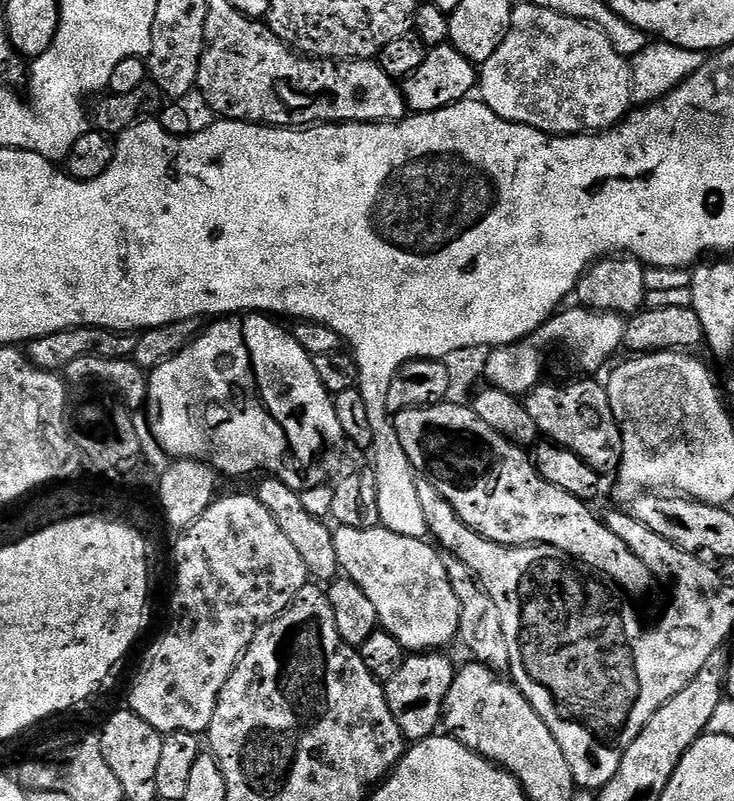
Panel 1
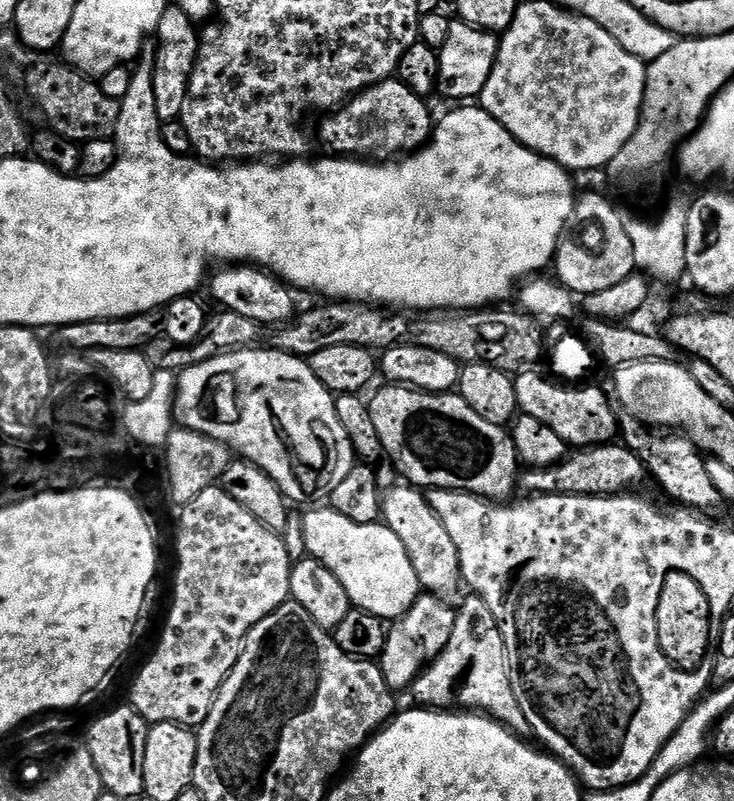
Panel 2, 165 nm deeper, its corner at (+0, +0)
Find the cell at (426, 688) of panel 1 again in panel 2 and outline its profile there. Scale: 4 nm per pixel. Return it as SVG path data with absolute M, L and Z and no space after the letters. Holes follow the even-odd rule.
M422 594L414 606L410 606L410 610L406 610L406 614L389 627L384 653L378 658L389 688L411 689L420 673L442 654L442 650L446 650L446 642L450 642L450 634L454 634L457 614L457 609L448 603L445 597Z

